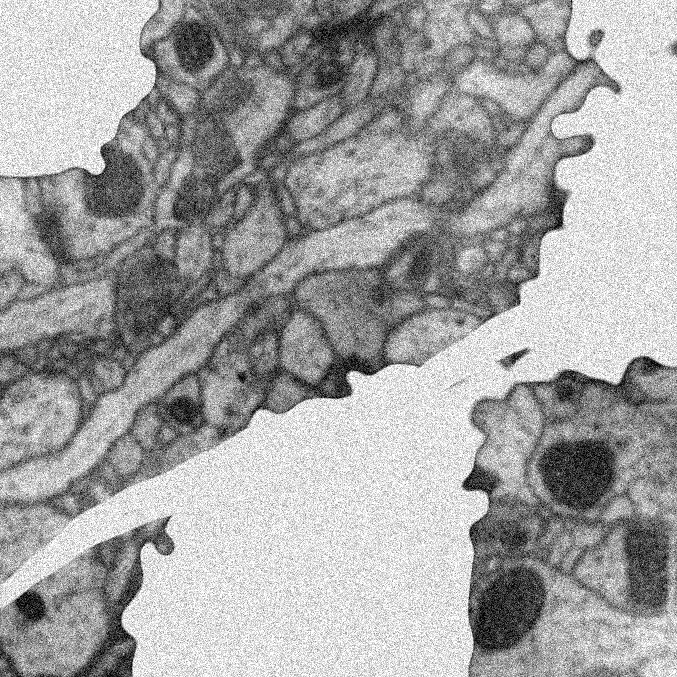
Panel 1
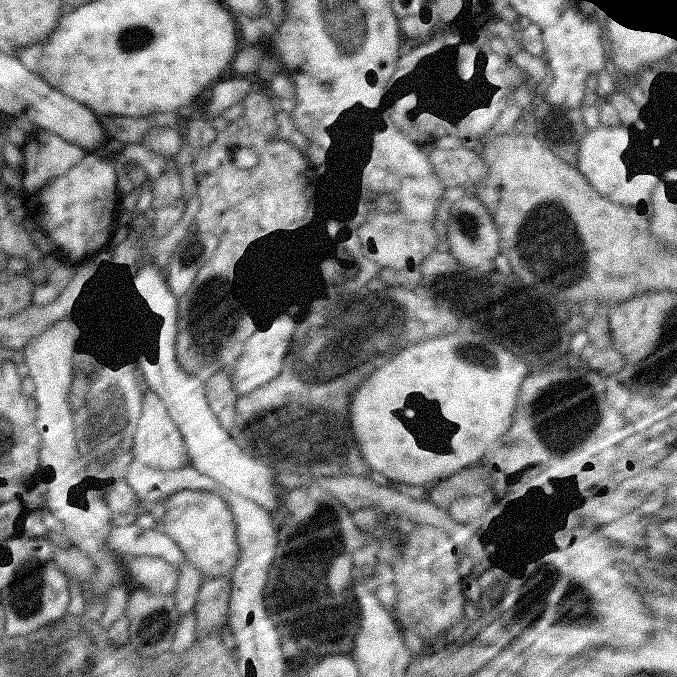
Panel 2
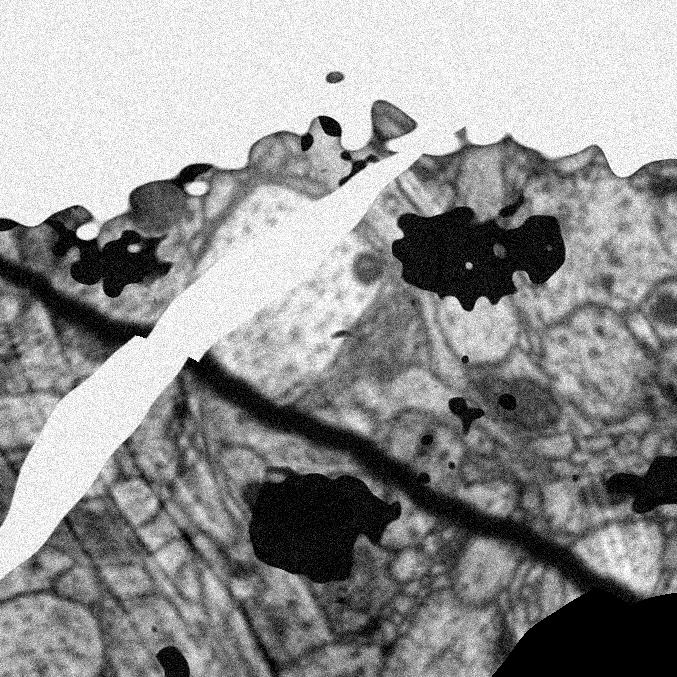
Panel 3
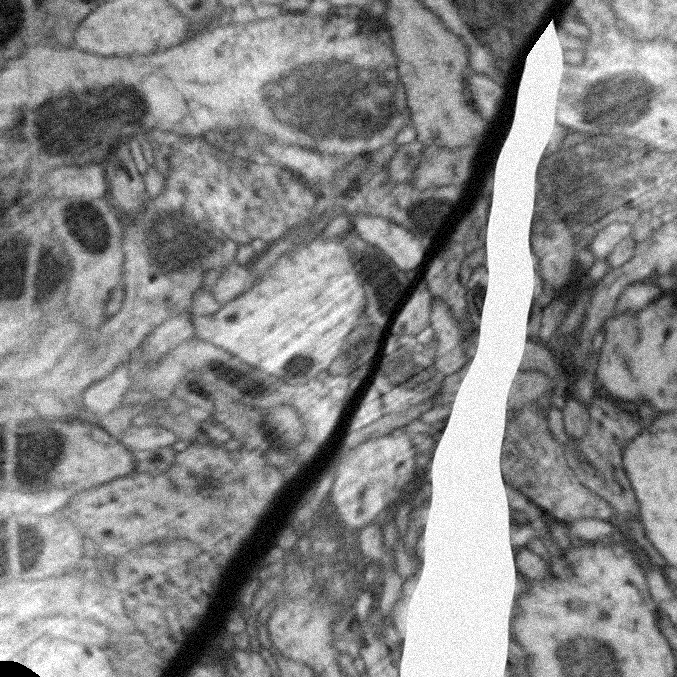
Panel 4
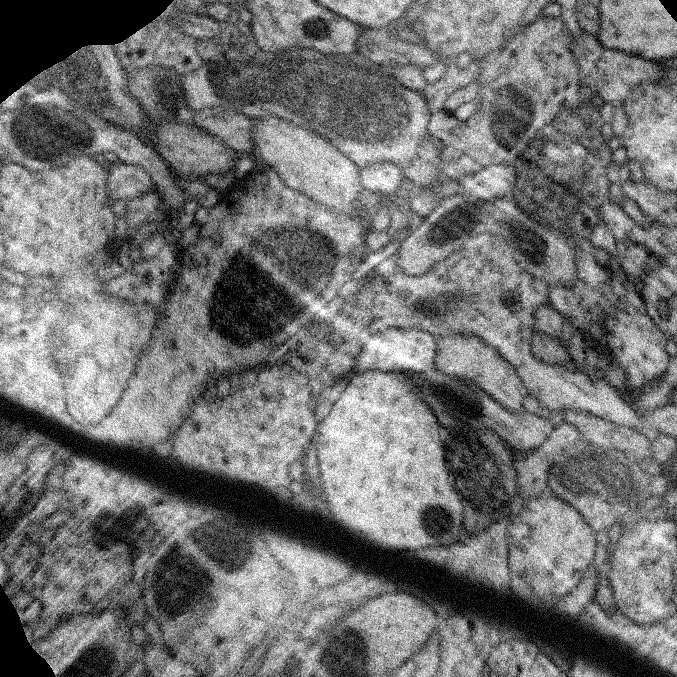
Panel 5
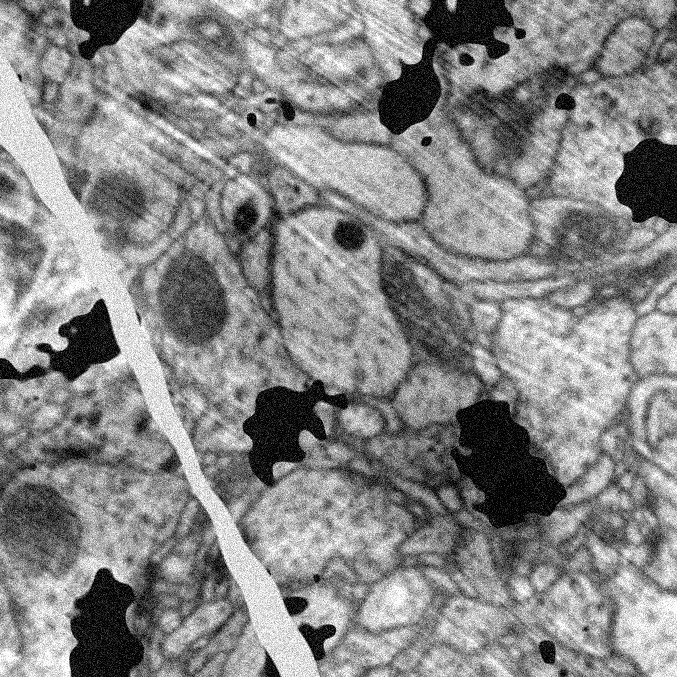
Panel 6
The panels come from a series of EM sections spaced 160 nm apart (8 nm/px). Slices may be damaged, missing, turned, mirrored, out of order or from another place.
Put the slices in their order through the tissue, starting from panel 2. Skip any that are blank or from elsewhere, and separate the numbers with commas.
2, 1, 4, 5, 3, 6

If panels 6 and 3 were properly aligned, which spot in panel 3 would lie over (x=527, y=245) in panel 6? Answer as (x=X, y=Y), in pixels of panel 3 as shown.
(x=500, y=389)

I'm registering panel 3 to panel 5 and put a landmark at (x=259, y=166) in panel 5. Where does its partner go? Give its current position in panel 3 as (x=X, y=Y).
(x=10, y=389)

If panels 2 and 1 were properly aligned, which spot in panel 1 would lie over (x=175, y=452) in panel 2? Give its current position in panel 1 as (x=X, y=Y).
(x=267, y=250)

